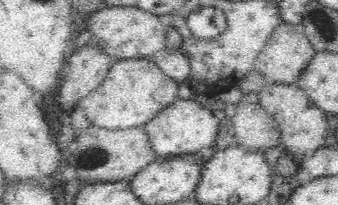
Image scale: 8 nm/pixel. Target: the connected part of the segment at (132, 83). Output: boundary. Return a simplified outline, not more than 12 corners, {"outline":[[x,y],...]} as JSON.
{"outline":[[148,57],[118,59],[76,102],[88,124],[129,128],[186,92]]}

